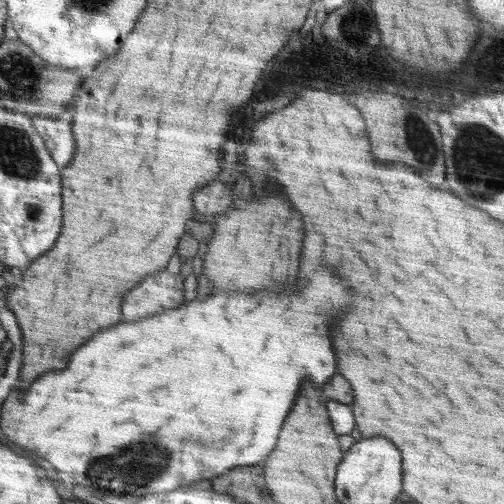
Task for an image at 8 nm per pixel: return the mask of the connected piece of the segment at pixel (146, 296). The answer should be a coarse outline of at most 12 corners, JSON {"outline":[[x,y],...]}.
{"outline":[[182,274],[148,276],[124,300],[137,321],[184,303]]}

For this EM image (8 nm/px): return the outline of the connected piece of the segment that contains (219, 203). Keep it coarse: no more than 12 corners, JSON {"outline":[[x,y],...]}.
{"outline":[[220,179],[194,196],[196,218],[205,221],[224,213],[230,186]]}

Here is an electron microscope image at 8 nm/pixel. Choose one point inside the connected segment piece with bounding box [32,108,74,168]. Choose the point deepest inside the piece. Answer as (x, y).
(56, 133)

